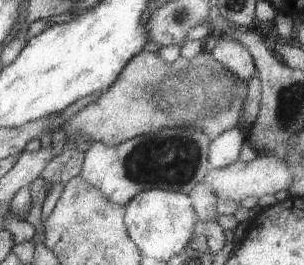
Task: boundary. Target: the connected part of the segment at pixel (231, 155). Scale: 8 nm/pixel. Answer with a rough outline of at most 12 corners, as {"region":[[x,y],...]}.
{"region":[[231,127],[209,145],[210,167],[240,160],[246,129]]}

